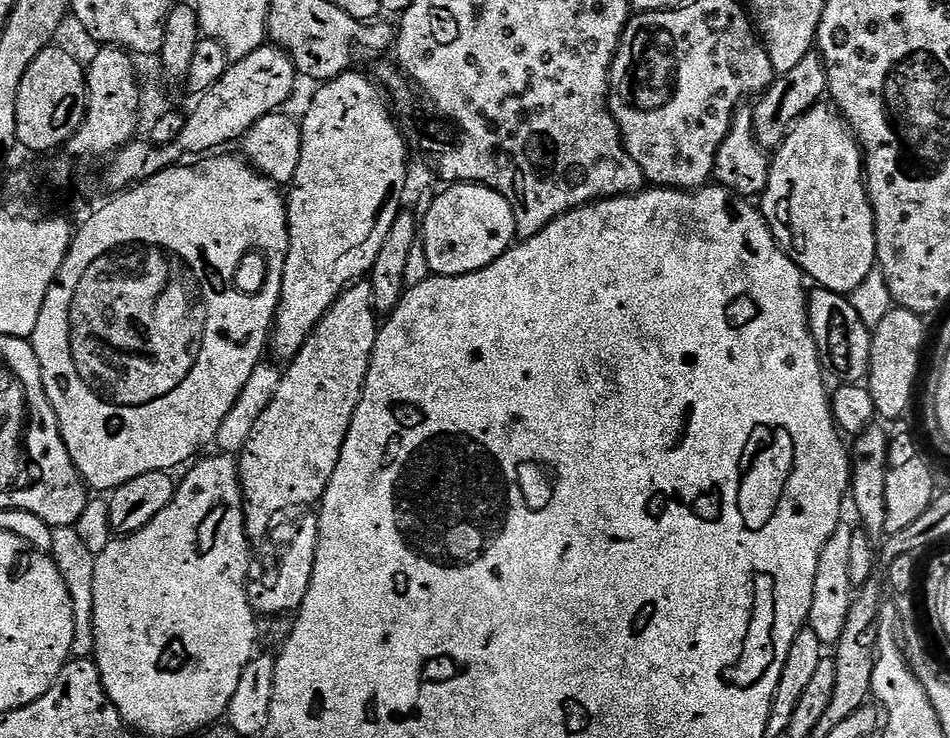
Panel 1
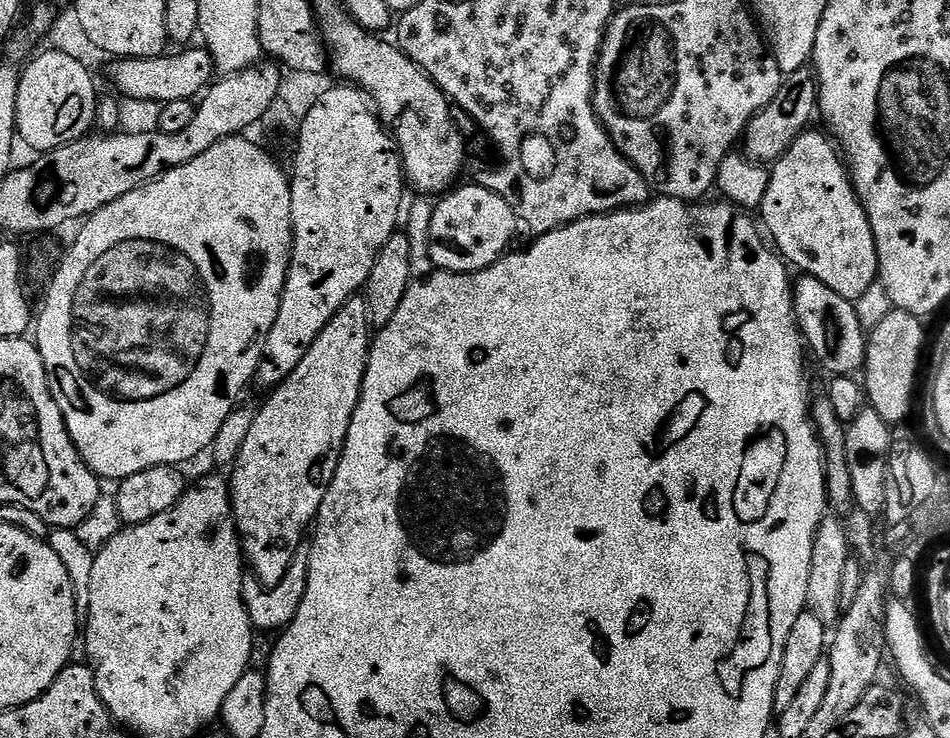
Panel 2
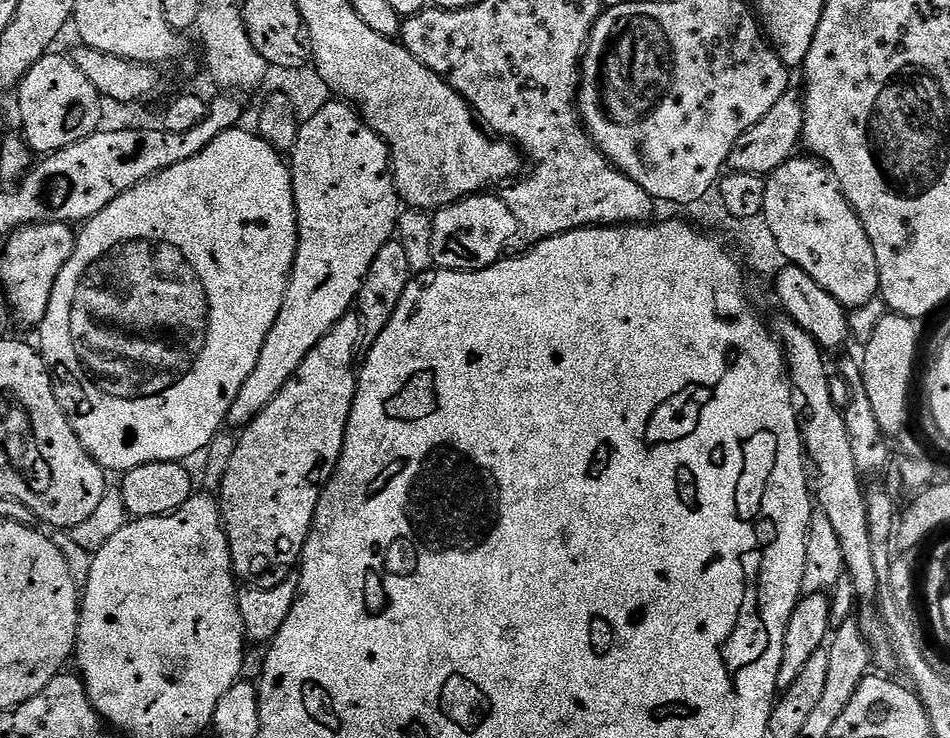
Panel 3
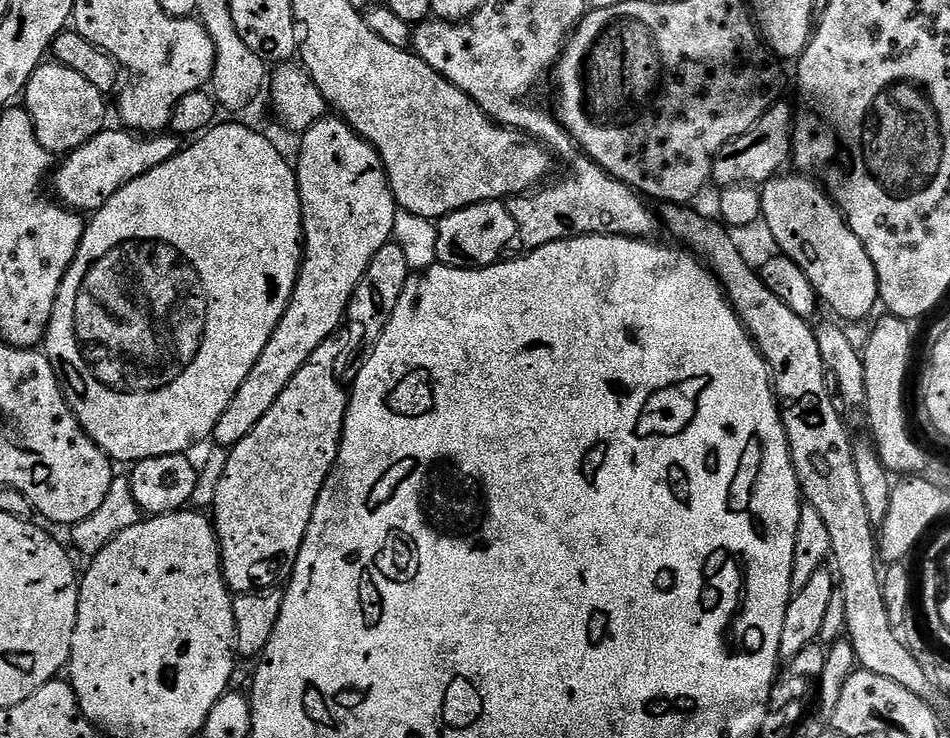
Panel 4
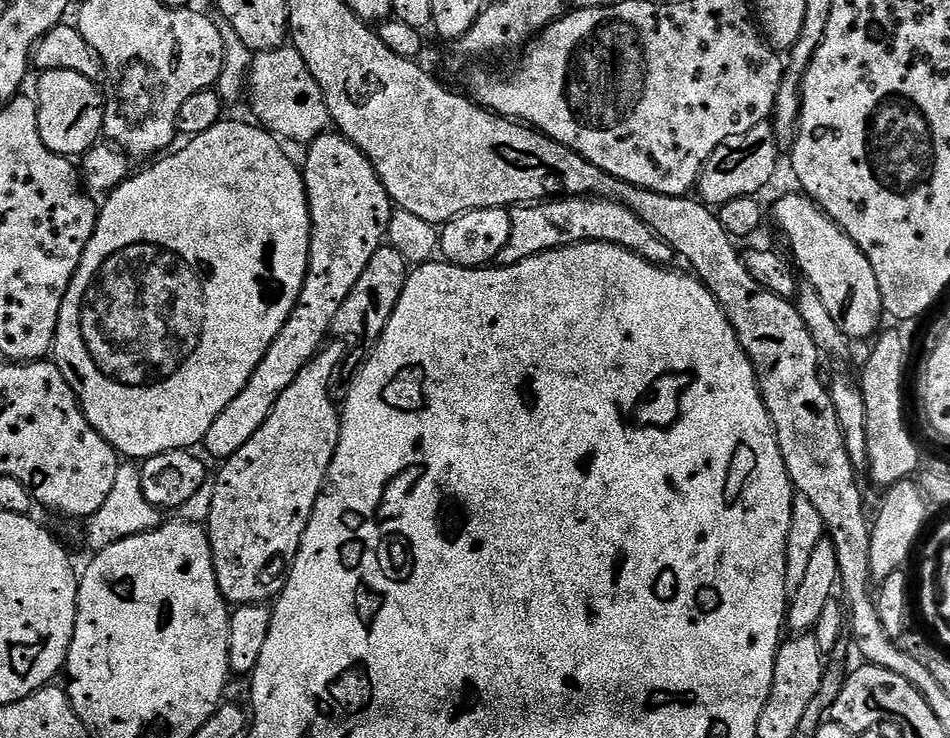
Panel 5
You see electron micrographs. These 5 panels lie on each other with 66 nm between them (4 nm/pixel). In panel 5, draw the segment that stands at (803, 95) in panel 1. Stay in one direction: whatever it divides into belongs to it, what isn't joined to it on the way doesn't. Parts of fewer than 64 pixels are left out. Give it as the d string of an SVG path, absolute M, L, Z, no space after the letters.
M768 122L754 126L754 130L746 130L746 134L734 134L734 138L726 138L726 142L722 142L722 146L718 146L714 154L710 154L702 170L698 181L699 199L709 206L719 206L728 204L732 200L745 201L755 197L757 195L755 192L762 191L775 178L776 167L780 164L780 152L782 145L776 140L771 123Z

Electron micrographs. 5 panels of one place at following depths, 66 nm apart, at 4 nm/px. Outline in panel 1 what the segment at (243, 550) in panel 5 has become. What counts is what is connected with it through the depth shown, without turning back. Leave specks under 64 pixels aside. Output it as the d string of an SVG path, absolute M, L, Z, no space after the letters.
M371 283L351 284L336 299L334 306L326 310L326 314L317 322L316 329L308 335L302 350L283 369L280 385L270 406L266 406L266 410L262 410L262 418L254 422L254 430L250 430L250 438L238 456L240 485L244 491L244 525L249 541L262 539L271 530L276 516L291 508L315 505L324 496L326 486L334 474L334 466L338 466L354 410L358 410L358 402L364 393L377 331L378 313L374 306Z

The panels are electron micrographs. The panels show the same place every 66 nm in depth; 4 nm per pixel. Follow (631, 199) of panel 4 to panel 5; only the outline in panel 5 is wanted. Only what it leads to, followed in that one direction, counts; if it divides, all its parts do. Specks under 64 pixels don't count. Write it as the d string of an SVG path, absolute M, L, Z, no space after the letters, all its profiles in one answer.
M570 196L567 198L552 198L547 202L533 202L527 206L516 206L511 209L510 218L510 242L497 254L495 263L500 266L514 266L526 258L534 258L543 252L549 252L555 248L565 248L571 244L621 244L626 250L638 254L643 260L661 266L671 265L674 260L672 248L638 214L634 214L625 204L619 204L613 200L599 198L585 198L582 196Z

